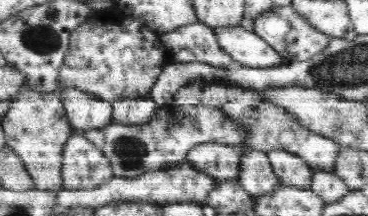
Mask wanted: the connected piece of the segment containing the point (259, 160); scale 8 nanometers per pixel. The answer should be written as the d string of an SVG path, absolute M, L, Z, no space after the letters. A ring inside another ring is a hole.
M239 145L243 149L241 154L241 172L237 181L250 195L265 196L269 192L275 192L281 186L281 179L273 172L269 157L265 151L255 150L246 145Z

